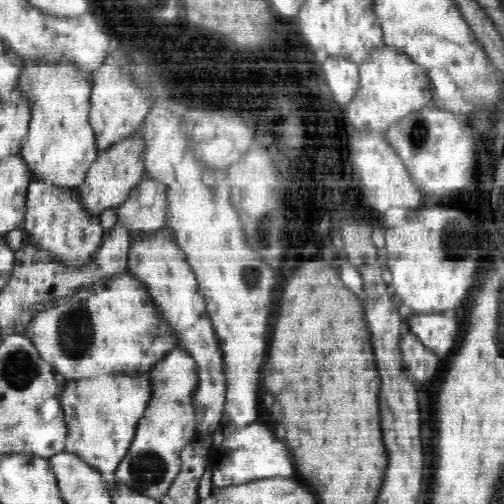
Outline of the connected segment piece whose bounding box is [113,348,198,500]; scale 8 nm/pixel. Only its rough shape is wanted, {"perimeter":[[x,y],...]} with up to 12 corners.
{"perimeter":[[172,349],[113,476],[159,500],[198,435],[195,361]]}

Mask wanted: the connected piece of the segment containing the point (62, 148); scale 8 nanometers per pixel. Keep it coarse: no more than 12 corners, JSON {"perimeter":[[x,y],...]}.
{"perimeter":[[26,63],[20,153],[43,184],[76,189],[98,156],[91,84]]}

